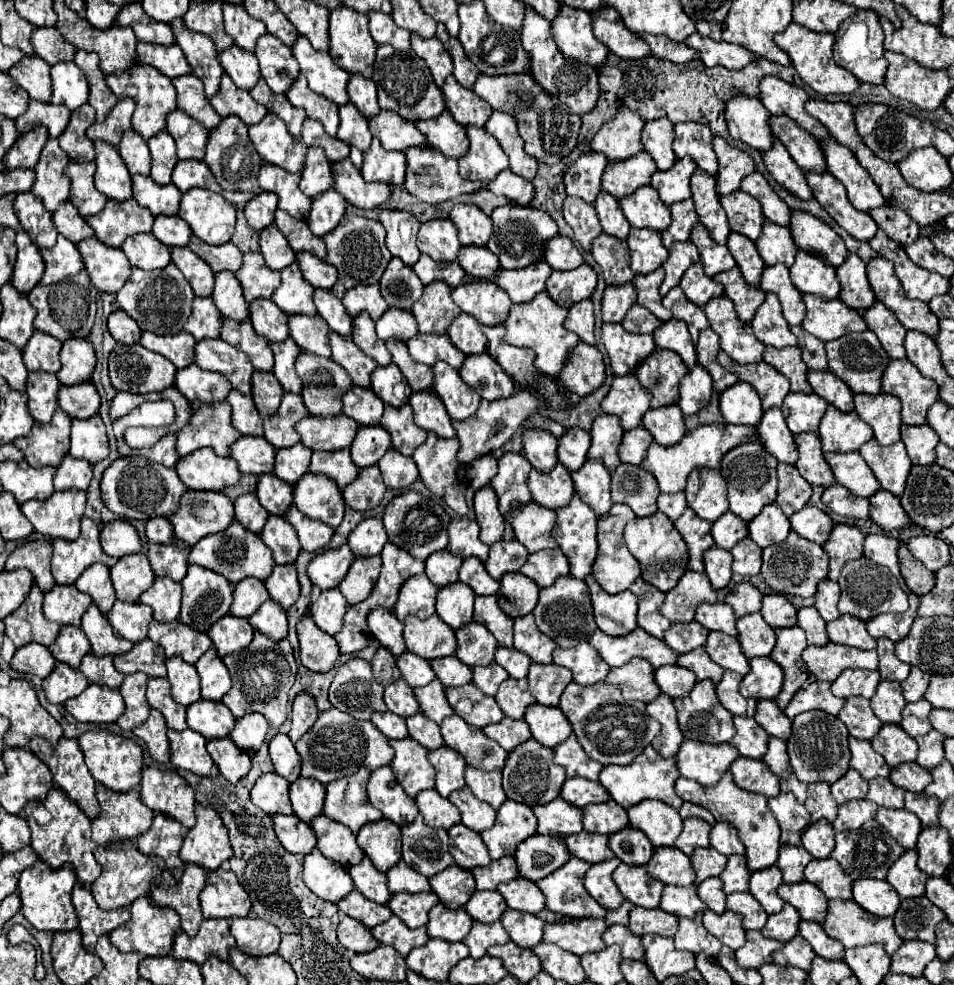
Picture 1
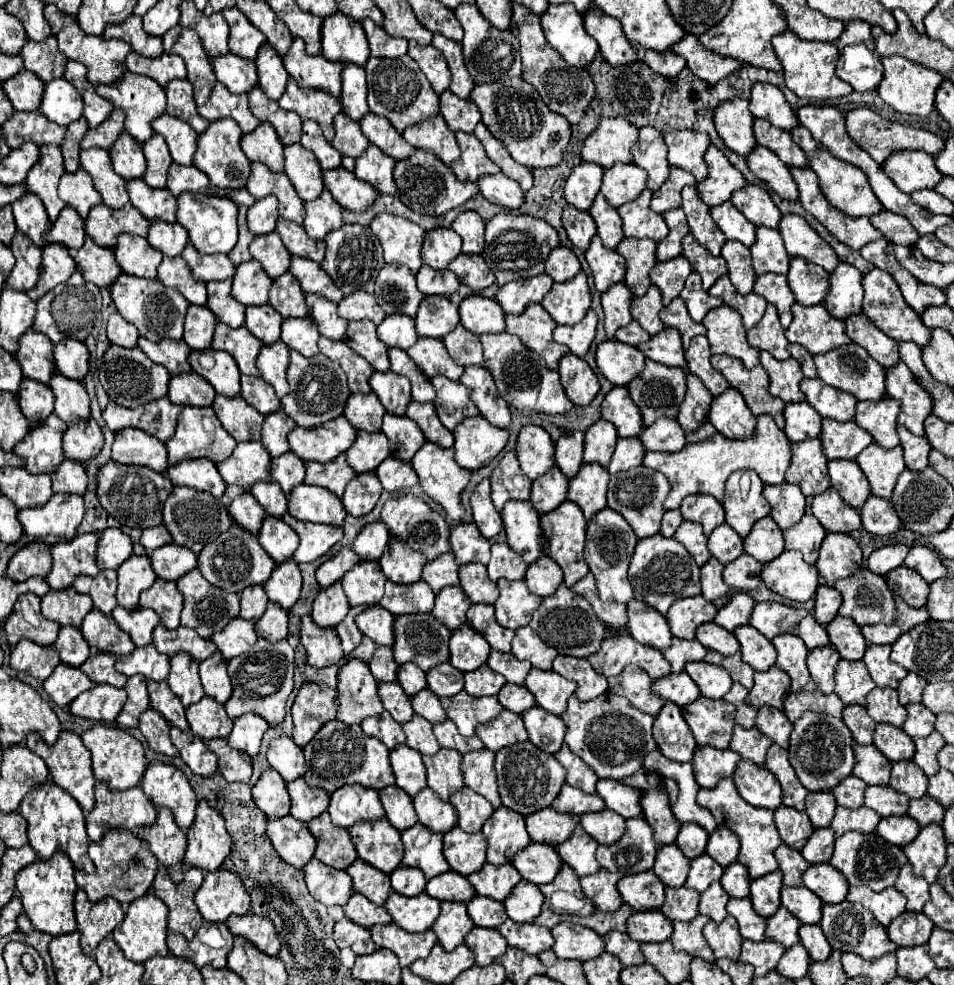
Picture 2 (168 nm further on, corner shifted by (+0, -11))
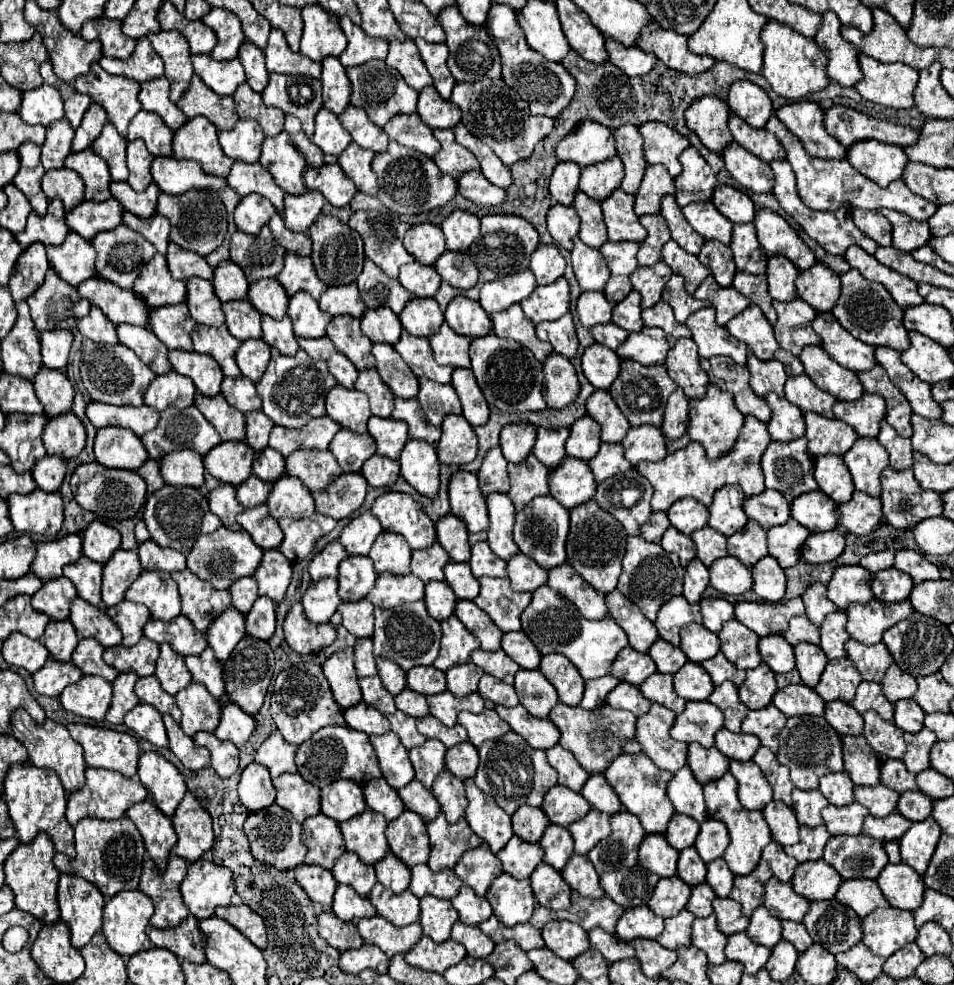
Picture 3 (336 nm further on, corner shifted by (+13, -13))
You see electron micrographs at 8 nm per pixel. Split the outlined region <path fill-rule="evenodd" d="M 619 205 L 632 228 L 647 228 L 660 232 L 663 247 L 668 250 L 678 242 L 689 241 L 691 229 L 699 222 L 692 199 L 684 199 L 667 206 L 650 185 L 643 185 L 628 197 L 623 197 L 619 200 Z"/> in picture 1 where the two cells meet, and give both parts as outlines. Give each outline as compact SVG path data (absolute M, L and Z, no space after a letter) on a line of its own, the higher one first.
M643 185L628 197L623 197L619 200L619 205L632 228L647 228L660 232L671 224L669 206L661 201L650 185Z
M684 199L669 206L671 224L667 229L660 231L662 244L668 249L678 242L689 241L691 229L699 222L697 212L695 212L694 201Z

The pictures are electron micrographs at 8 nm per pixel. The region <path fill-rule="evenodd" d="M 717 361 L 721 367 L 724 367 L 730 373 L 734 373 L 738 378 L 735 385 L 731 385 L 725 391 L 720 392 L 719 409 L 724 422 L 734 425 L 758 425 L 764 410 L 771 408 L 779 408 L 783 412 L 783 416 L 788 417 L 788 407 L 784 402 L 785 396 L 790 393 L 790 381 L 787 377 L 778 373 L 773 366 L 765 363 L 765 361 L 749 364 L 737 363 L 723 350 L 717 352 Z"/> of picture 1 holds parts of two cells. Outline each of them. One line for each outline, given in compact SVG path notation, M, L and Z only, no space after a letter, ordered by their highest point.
M725 351L717 352L717 361L726 371L734 373L738 382L748 383L758 393L763 410L779 408L788 417L784 399L790 393L790 381L765 361L742 364L729 357Z
M743 382L720 392L719 409L724 422L734 425L758 425L764 413L755 388Z

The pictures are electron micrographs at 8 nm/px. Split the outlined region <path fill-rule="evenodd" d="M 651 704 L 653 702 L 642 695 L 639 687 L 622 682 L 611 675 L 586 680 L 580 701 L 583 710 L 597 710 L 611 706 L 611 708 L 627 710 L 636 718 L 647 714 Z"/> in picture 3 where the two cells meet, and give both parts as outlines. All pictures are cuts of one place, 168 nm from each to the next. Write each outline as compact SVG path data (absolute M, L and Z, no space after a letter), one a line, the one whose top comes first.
M611 675L586 680L580 706L583 710L597 710L607 706L606 698L608 693L614 690L614 687L618 686L620 682L619 678Z
M622 681L618 683L618 686L614 687L614 690L608 693L606 698L607 706L627 710L627 712L634 714L636 718L647 714L647 710L649 710L651 704L653 702L650 702L648 698L642 695L639 687Z

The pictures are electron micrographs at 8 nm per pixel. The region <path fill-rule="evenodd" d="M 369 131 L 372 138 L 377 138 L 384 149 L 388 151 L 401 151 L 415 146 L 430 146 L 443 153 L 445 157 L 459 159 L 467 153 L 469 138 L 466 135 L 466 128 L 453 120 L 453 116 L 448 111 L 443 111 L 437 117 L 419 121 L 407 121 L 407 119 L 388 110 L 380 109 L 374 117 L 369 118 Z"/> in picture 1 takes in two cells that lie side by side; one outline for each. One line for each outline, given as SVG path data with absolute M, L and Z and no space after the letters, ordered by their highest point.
M380 109L374 117L369 118L369 131L372 138L377 138L384 149L401 151L415 146L426 146L426 137L415 128L414 121L388 110Z
M447 110L437 117L416 121L415 128L426 137L428 146L445 157L458 160L468 151L470 143L466 128L455 122Z

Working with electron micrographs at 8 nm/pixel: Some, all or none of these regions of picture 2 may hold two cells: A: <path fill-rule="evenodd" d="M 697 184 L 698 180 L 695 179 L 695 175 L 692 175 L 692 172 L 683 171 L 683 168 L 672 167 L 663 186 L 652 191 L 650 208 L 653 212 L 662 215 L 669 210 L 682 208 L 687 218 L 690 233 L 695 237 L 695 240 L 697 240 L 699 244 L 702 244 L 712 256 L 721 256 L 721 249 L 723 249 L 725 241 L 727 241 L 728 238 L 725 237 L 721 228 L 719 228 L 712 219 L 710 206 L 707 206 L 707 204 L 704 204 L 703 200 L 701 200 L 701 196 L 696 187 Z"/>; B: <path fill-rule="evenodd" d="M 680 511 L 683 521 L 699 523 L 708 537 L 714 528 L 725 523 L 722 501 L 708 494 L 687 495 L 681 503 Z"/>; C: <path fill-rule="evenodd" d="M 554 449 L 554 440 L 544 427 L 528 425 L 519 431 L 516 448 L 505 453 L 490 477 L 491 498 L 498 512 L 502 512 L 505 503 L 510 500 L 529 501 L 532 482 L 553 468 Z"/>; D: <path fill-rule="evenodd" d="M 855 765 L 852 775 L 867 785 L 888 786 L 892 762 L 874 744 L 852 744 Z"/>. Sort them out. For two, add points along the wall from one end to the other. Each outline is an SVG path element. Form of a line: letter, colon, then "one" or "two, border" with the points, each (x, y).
A: two, border (695, 186), (686, 185), (682, 189), (682, 207)
B: one
C: two, border (514, 451), (519, 468), (533, 480)
D: one

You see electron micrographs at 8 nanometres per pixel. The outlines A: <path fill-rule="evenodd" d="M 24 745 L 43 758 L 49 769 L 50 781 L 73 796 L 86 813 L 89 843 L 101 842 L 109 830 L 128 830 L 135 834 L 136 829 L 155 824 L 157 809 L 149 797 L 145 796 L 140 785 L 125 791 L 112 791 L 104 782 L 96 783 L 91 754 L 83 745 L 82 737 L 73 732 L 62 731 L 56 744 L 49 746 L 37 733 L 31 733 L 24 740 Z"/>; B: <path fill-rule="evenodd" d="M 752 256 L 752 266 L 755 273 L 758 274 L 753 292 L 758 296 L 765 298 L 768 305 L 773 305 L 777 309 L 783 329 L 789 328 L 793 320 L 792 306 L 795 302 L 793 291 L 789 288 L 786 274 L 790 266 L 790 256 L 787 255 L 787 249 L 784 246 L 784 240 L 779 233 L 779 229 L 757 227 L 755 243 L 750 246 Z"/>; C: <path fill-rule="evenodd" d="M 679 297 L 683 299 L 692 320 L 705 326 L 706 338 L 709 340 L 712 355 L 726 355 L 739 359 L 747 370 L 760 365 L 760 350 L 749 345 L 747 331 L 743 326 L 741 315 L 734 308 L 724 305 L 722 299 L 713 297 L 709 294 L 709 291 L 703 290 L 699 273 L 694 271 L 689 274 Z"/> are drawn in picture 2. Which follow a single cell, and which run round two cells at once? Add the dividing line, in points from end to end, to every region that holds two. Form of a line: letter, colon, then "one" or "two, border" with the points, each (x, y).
A: two, border (96, 783), (93, 786), (94, 805), (86, 813)
B: two, border (758, 275), (770, 272), (783, 273), (785, 275)
C: two, border (723, 305), (712, 308), (702, 318), (702, 322)

